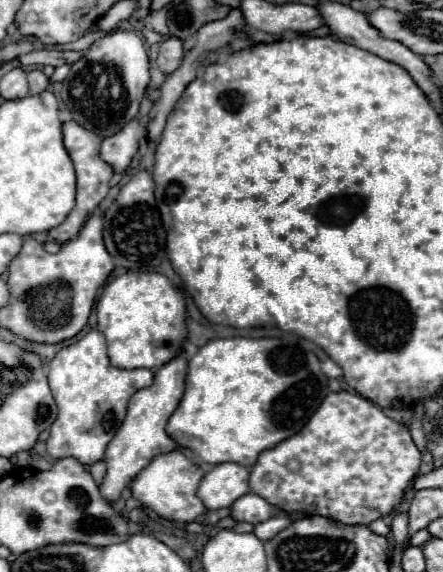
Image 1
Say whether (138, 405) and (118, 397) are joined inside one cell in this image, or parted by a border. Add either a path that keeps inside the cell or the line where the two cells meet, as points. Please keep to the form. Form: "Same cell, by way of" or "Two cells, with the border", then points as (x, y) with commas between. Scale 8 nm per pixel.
Two cells, with the border (104, 459), (106, 447), (125, 419), (126, 409), (128, 408), (131, 396), (139, 388), (146, 388), (153, 384), (154, 371)

